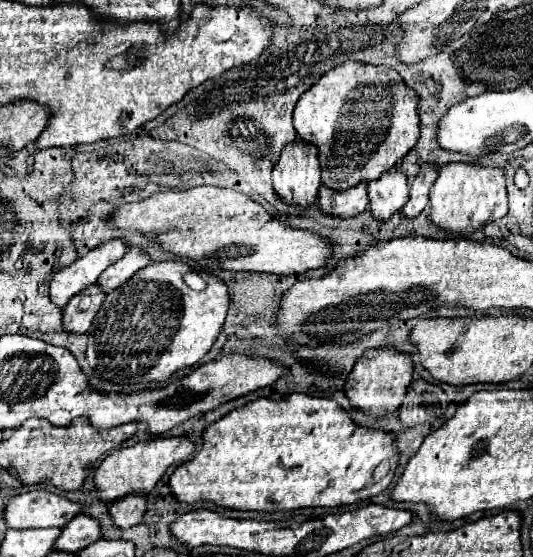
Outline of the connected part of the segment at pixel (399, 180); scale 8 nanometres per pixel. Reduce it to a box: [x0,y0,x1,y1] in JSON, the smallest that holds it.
[368,166,408,220]

